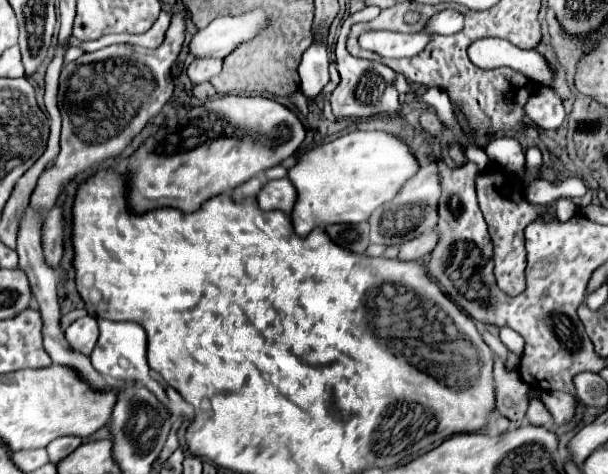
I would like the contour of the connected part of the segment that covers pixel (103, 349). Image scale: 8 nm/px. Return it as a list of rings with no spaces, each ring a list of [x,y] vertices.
[[[107,319],[99,321],[99,341],[91,353],[93,367],[111,383],[111,385],[123,385],[123,383],[139,383],[147,385],[147,388],[167,407],[168,397],[165,385],[159,375],[149,369],[147,365],[147,335],[137,323],[115,323]]]

